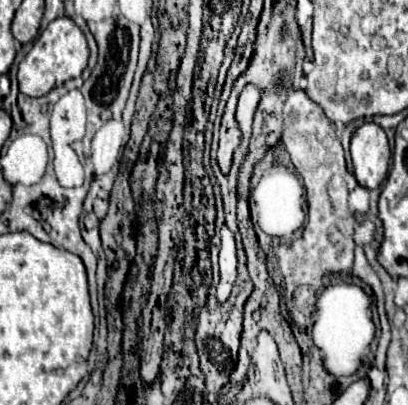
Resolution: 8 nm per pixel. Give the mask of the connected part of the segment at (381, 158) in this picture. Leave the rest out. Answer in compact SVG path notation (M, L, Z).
M363 123L351 139L353 173L361 187L377 189L389 171L391 149L385 131L375 123Z

